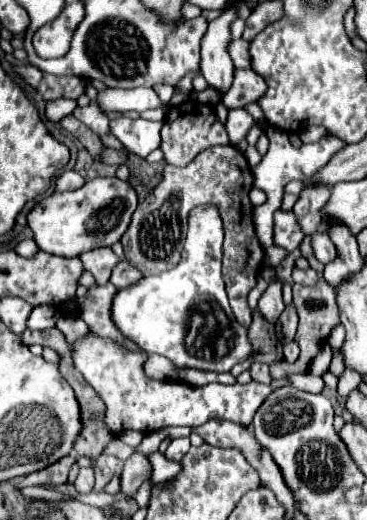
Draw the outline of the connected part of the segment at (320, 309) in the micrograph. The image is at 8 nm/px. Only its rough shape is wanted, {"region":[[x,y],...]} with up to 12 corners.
{"region":[[320,278],[294,284],[298,312],[294,364],[269,366],[273,379],[306,374],[340,324],[336,294]]}

